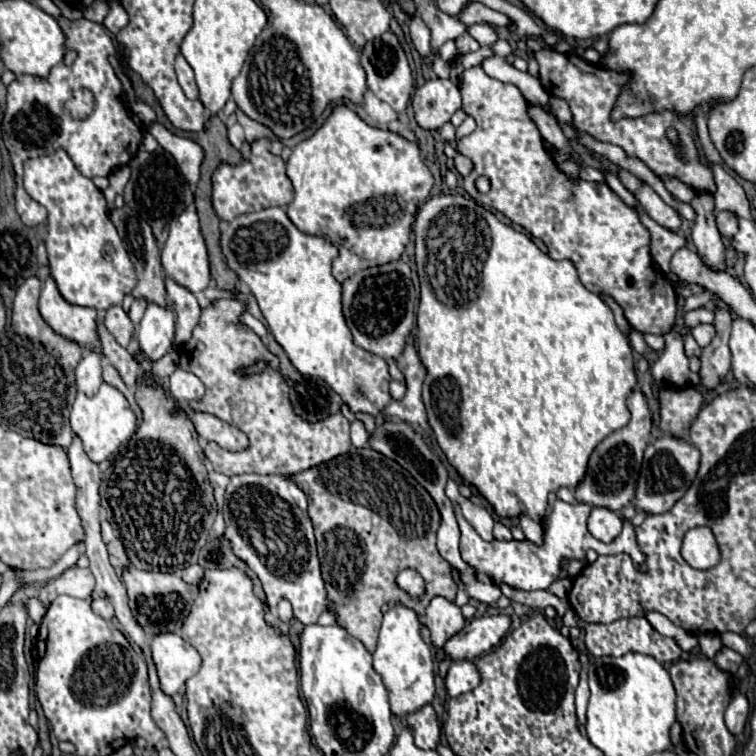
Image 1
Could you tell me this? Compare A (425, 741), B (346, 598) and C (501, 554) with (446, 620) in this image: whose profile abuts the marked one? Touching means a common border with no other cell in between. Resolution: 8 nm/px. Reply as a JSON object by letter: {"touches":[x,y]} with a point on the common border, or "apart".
{"A":"apart","B":{"touches":[431,599]},"C":"apart"}

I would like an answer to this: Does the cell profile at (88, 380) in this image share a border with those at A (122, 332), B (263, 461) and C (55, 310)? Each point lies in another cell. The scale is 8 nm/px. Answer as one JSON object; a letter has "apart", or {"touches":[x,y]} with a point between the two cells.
{"A":"apart","B":"apart","C":{"touches":[93,350]}}

